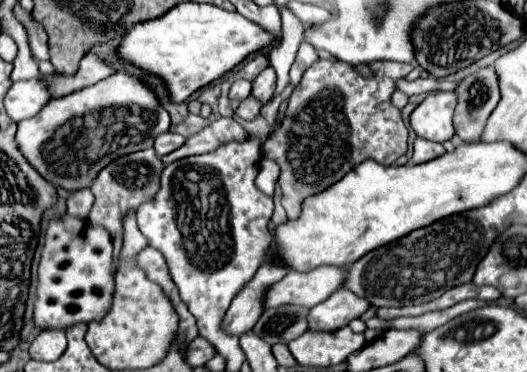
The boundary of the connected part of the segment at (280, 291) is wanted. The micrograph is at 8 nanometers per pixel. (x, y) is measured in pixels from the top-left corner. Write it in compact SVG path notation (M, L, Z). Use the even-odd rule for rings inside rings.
M317 267L305 273L291 271L279 283L271 285L265 297L265 307L279 307L285 303L315 307L333 291L343 287L347 267Z

